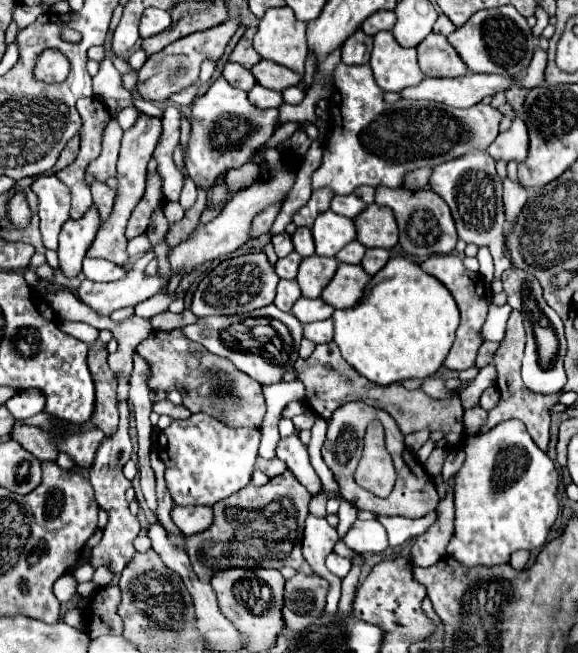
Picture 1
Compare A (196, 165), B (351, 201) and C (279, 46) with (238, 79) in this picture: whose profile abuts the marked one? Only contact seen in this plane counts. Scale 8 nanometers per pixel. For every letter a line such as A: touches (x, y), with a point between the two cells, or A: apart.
A: touches (233, 85)
B: apart
C: apart

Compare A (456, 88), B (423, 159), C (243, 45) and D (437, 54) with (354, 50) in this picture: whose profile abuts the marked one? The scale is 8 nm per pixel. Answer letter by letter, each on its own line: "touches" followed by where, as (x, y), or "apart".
A: apart
B: touches (354, 64)
C: apart
D: apart

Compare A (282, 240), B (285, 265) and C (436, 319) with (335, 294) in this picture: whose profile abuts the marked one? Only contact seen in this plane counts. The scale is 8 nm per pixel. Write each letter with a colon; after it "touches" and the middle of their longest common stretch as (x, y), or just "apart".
A: apart
B: apart
C: touches (359, 299)

